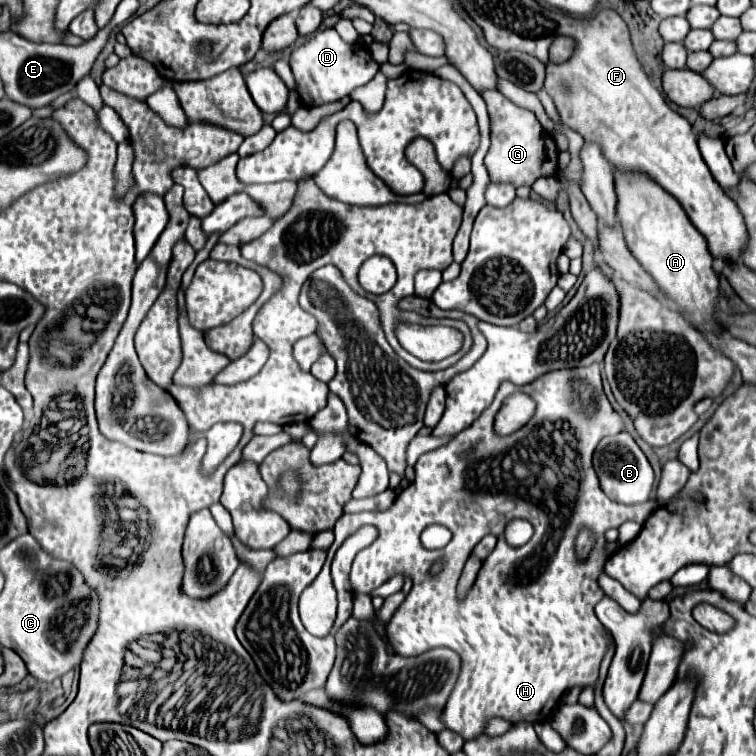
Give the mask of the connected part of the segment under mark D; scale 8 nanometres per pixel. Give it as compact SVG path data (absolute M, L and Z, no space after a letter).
M334 28L314 32L302 46L294 48L290 54L290 68L296 80L296 92L304 106L320 106L336 102L342 96L352 94L354 88L368 84L380 66L370 56L370 50L362 44L346 44Z

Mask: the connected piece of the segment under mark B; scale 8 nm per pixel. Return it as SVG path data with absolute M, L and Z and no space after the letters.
M620 432L600 440L594 452L594 470L600 478L602 490L612 500L622 504L644 504L650 500L652 486L654 486L654 470L628 432Z

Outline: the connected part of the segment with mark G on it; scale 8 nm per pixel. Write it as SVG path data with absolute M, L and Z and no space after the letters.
M482 90L482 98L488 106L490 118L490 148L484 164L488 168L492 182L512 182L514 186L532 184L540 176L550 176L554 170L554 164L548 160L546 140L550 140L548 134L544 134L544 128L540 126L534 112L516 106L512 100L502 96L498 90Z

